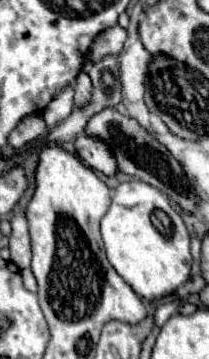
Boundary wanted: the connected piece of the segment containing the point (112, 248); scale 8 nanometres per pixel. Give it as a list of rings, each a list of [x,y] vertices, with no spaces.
[[[125,181],[113,191],[111,207],[101,219],[105,253],[113,269],[147,301],[161,301],[177,291],[191,273],[189,233],[165,193],[143,181]]]

